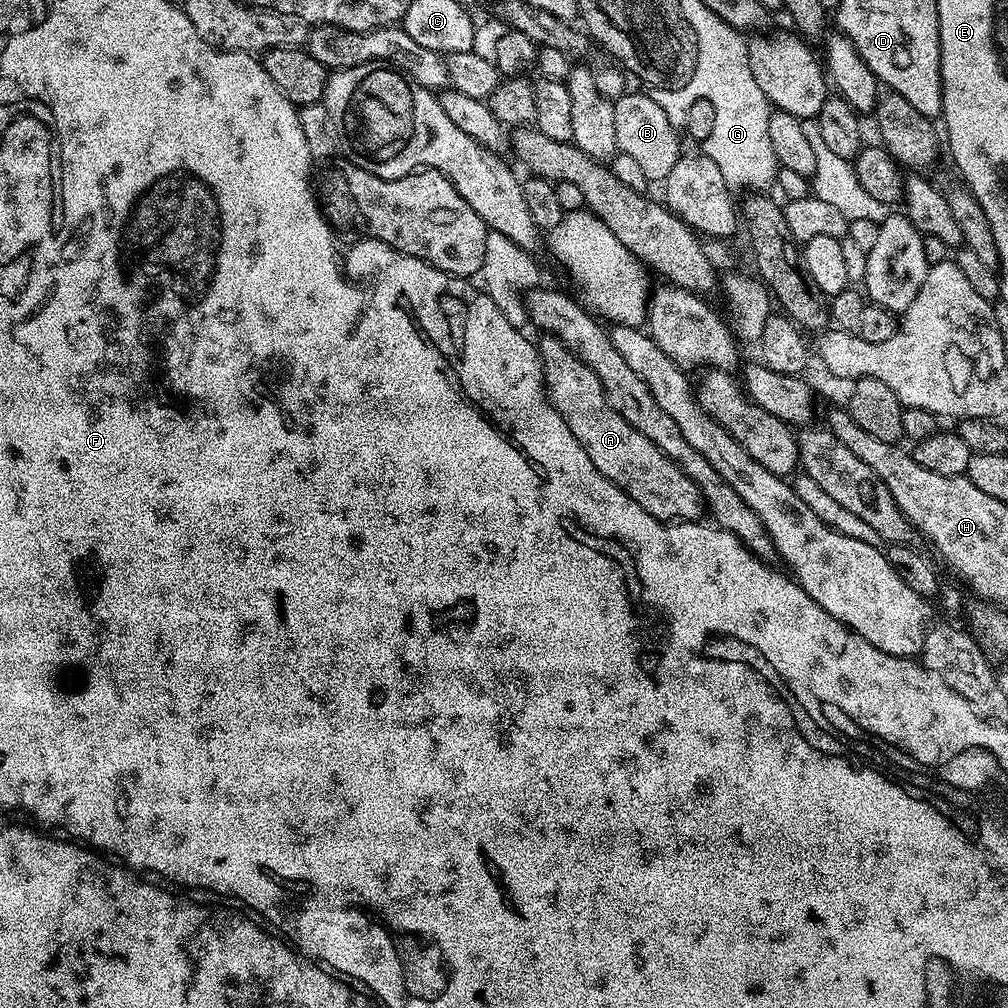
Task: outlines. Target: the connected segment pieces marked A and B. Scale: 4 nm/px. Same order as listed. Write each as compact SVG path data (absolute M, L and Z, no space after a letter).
M544 334L539 338L541 339L538 340L540 361L544 364L544 386L548 390L548 400L556 407L558 414L562 414L566 426L570 426L570 434L578 438L582 450L590 454L590 462L594 462L594 466L598 466L598 470L607 480L614 482L627 492L630 498L634 498L634 502L638 502L638 506L645 508L654 518L665 522L699 521L703 517L700 515L705 515L706 512L704 498L700 495L700 487L646 434L630 426L630 422L626 422L622 414L613 410L602 382L598 382L598 374L594 374L594 370L590 370L586 362L578 359L558 336Z
M633 90L614 100L614 138L617 149L638 161L649 182L664 181L670 170L674 170L674 162L678 162L682 155L676 128L667 110L654 97Z

